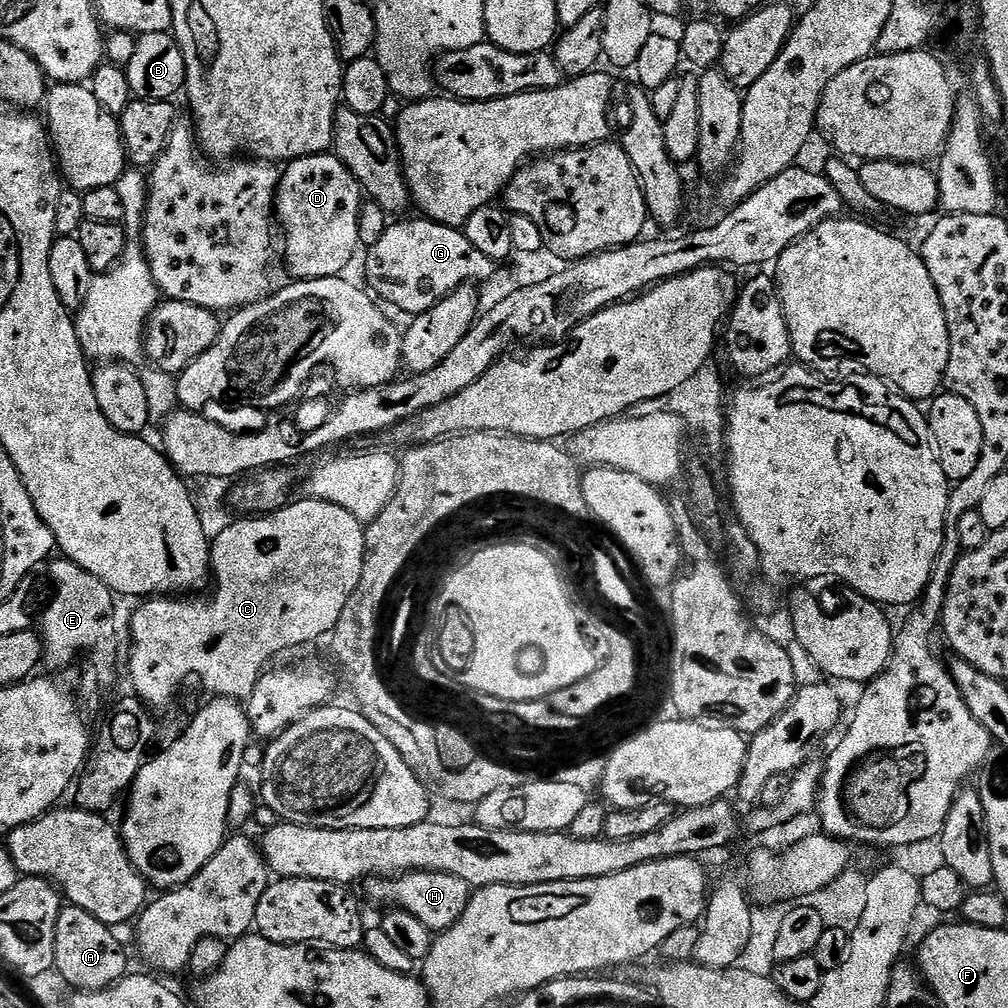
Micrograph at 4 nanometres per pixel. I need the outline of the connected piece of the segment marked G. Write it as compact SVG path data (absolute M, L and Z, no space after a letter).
M427 218L419 219L413 224L388 224L376 236L381 235L368 252L371 291L377 297L385 296L394 307L409 312L412 318L430 311L449 292L463 284L491 281L488 279L498 268L497 261L486 258L486 254L470 246L470 238L466 238L461 229L437 224Z

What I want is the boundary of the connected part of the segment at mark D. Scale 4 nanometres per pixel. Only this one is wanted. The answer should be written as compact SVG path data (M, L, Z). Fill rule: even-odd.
M319 152L316 156L287 161L280 187L276 189L274 215L285 229L296 228L292 260L290 256L290 268L296 280L339 276L355 258L362 237L360 196L359 182L335 154Z

